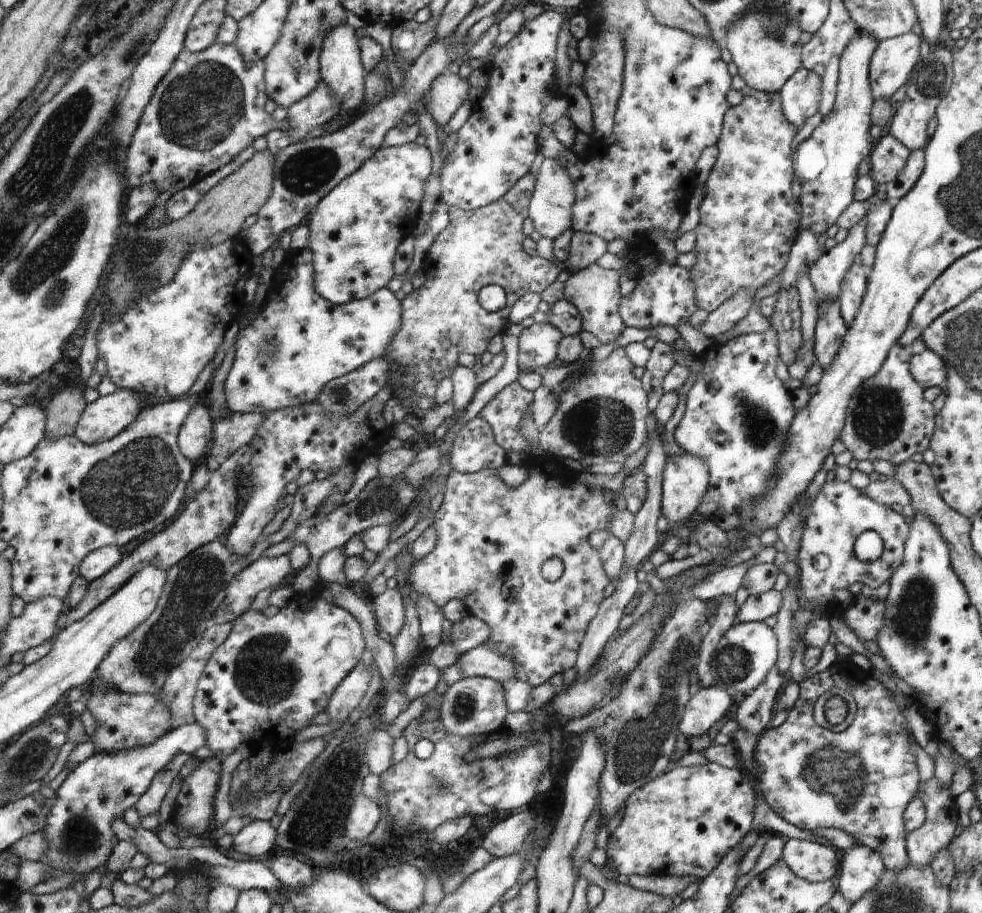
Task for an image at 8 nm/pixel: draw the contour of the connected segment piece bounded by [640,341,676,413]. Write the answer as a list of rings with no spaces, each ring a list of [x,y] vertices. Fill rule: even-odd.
[[[657,341],[651,348],[651,355],[644,366],[644,374],[641,376],[642,386],[648,392],[648,405],[651,413],[656,410],[659,400],[663,397],[665,390],[662,381],[673,364],[676,350],[665,342]]]

